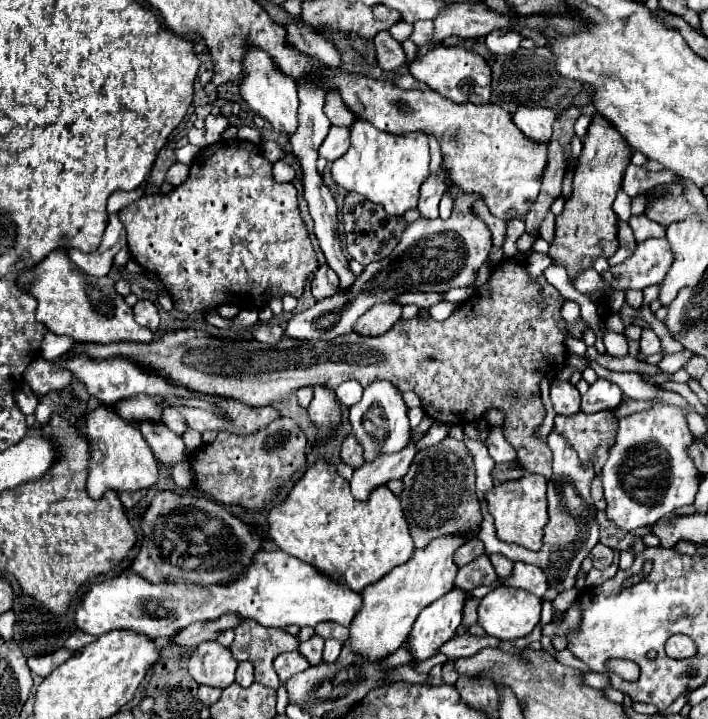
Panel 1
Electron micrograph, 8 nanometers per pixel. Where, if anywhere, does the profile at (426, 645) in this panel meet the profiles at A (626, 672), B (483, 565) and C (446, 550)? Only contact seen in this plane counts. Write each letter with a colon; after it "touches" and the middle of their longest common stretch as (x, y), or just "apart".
A: apart
B: touches (459, 589)
C: touches (423, 609)

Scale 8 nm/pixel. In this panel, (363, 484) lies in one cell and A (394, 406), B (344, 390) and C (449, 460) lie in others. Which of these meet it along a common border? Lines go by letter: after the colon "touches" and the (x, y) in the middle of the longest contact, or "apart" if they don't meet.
A: touches (388, 453)
B: apart
C: touches (409, 465)

